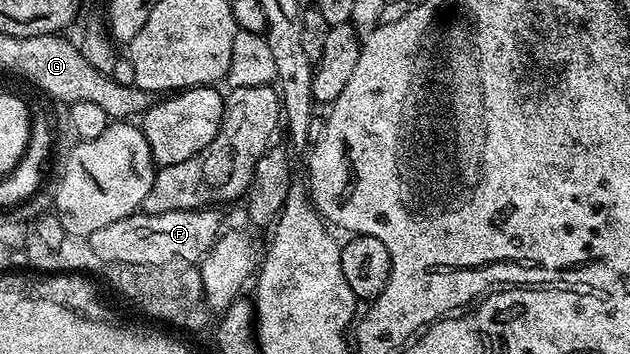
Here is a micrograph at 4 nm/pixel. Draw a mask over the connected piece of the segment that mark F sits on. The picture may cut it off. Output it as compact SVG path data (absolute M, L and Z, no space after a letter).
M216 208L179 210L161 214L137 212L131 214L129 218L114 220L114 224L106 224L106 228L98 228L98 232L89 234L87 239L101 263L121 261L122 264L144 265L170 265L171 262L196 264L207 254L208 249L216 243L222 233L220 212Z

